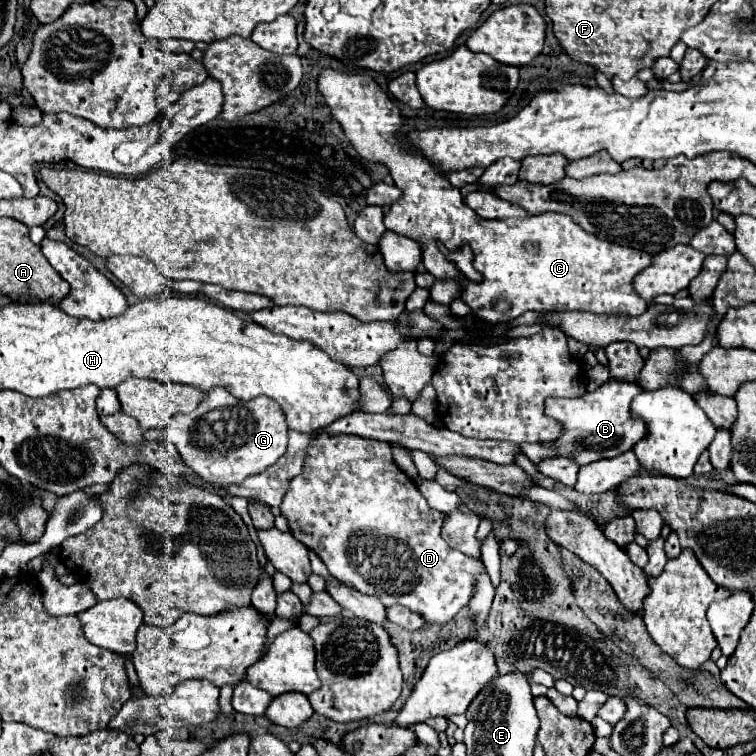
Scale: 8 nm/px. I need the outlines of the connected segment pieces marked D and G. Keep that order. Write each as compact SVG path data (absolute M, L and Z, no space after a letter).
M332 433L316 435L306 449L302 473L290 481L280 509L290 533L322 559L332 577L352 583L358 591L376 595L386 607L398 603L424 615L428 623L446 623L468 605L476 575L484 571L484 565L454 551L440 539L444 513L426 503L418 487L392 463L390 453L390 445L376 439Z
M214 387L196 411L174 415L162 429L162 439L172 443L184 463L188 463L202 479L230 485L268 469L286 453L288 425L280 405L270 397L260 395L244 403L232 397L224 387Z

